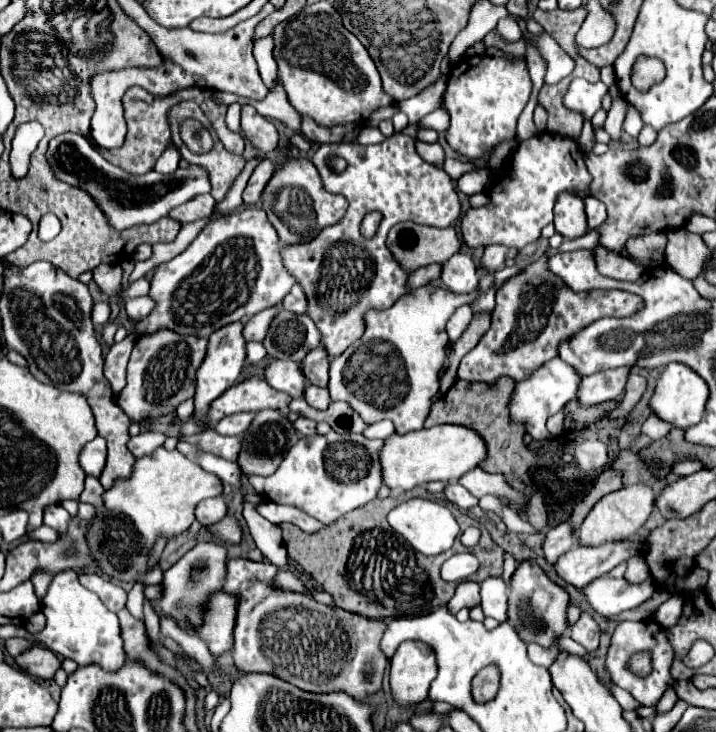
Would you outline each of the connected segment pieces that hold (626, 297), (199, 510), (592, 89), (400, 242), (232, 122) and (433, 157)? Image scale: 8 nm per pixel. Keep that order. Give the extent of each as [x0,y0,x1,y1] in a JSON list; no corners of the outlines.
[[458,256,644,384],[196,496,226,526],[562,78,608,120],[386,222,460,272],[226,104,240,132],[416,140,444,168]]

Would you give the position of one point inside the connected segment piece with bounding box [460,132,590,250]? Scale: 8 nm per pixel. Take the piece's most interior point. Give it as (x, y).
(521, 202)

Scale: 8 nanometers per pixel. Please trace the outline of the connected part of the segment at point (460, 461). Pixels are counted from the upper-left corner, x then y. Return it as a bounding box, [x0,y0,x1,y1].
[380,424,486,492]

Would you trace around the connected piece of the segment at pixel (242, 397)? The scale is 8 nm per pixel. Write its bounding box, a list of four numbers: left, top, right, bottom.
[208,378,290,426]

